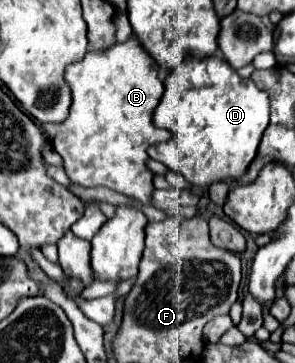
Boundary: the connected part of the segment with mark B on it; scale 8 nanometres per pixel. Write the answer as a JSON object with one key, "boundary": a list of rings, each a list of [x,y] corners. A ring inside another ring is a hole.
{"boundary":[[[131,35],[125,43],[115,43],[103,51],[87,51],[81,61],[67,65],[65,79],[73,89],[73,103],[69,117],[63,123],[43,125],[53,149],[63,157],[65,173],[69,179],[83,187],[109,187],[119,191],[127,197],[133,197],[141,205],[153,205],[151,193],[153,187],[153,173],[147,169],[147,147],[153,143],[169,141],[171,133],[167,129],[159,129],[153,125],[153,113],[163,95],[163,81],[159,79],[159,65],[155,59],[145,51],[135,35]]]}

